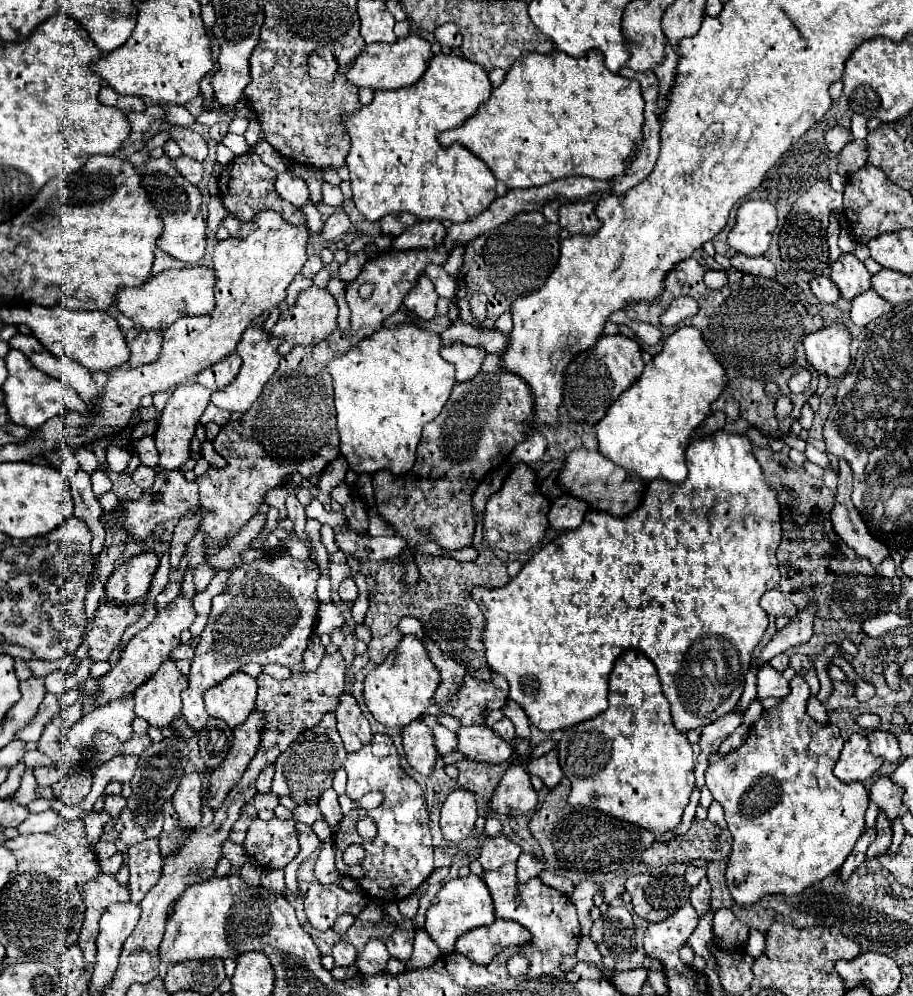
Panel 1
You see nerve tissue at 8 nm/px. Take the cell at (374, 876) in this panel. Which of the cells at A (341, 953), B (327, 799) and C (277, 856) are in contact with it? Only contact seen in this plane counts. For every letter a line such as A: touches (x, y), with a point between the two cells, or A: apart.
A: apart
B: touches (339, 826)
C: apart

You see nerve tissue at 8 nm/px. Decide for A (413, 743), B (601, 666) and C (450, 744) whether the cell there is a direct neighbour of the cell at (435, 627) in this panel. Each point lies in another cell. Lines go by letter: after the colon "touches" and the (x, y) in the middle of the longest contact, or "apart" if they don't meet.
A: apart
B: touches (485, 618)
C: apart

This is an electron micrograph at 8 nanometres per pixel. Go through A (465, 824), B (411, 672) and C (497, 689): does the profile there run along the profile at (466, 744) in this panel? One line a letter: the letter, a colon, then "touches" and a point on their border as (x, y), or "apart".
A: apart
B: apart
C: touches (473, 724)

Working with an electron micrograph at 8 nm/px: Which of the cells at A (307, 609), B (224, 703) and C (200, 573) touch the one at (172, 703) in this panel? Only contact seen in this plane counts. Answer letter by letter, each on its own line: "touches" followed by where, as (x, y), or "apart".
A: touches (182, 692)
B: apart
C: apart

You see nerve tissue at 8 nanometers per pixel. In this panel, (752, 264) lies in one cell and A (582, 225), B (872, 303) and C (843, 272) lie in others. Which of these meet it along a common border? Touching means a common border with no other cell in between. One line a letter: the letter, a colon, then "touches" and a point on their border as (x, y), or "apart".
A: apart
B: apart
C: apart

